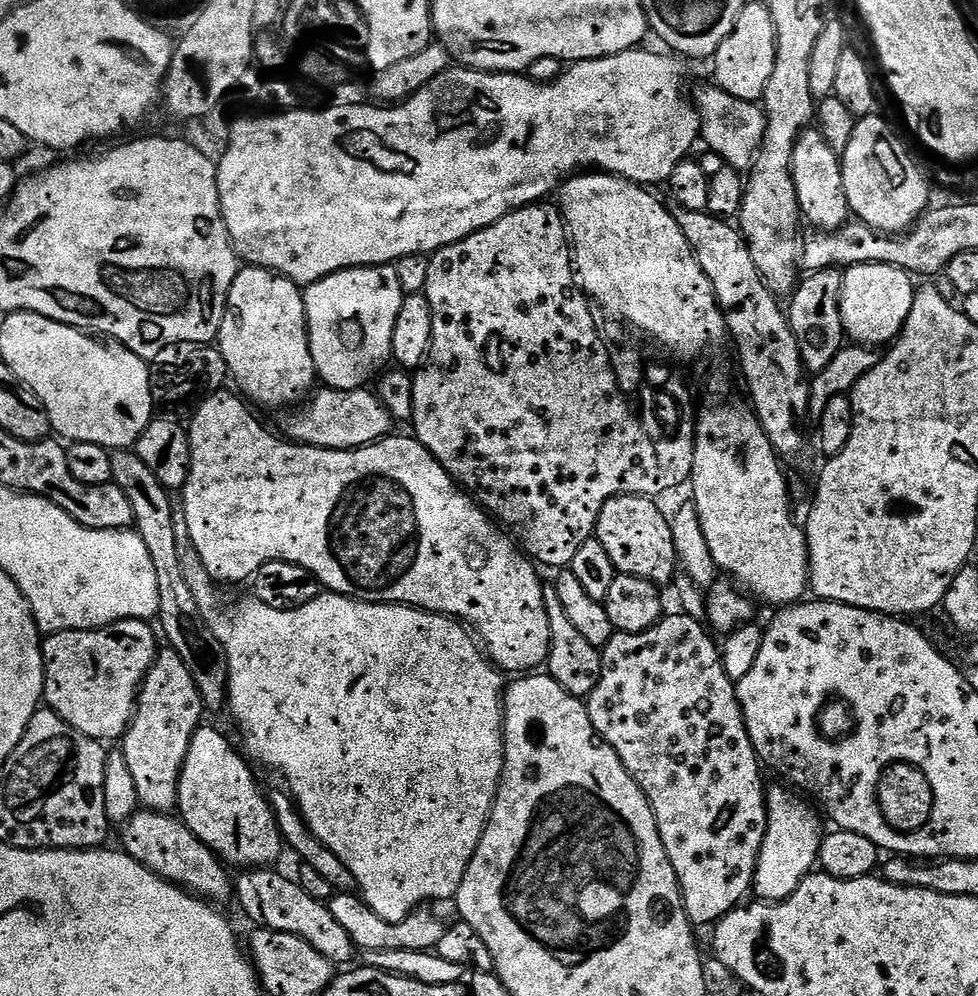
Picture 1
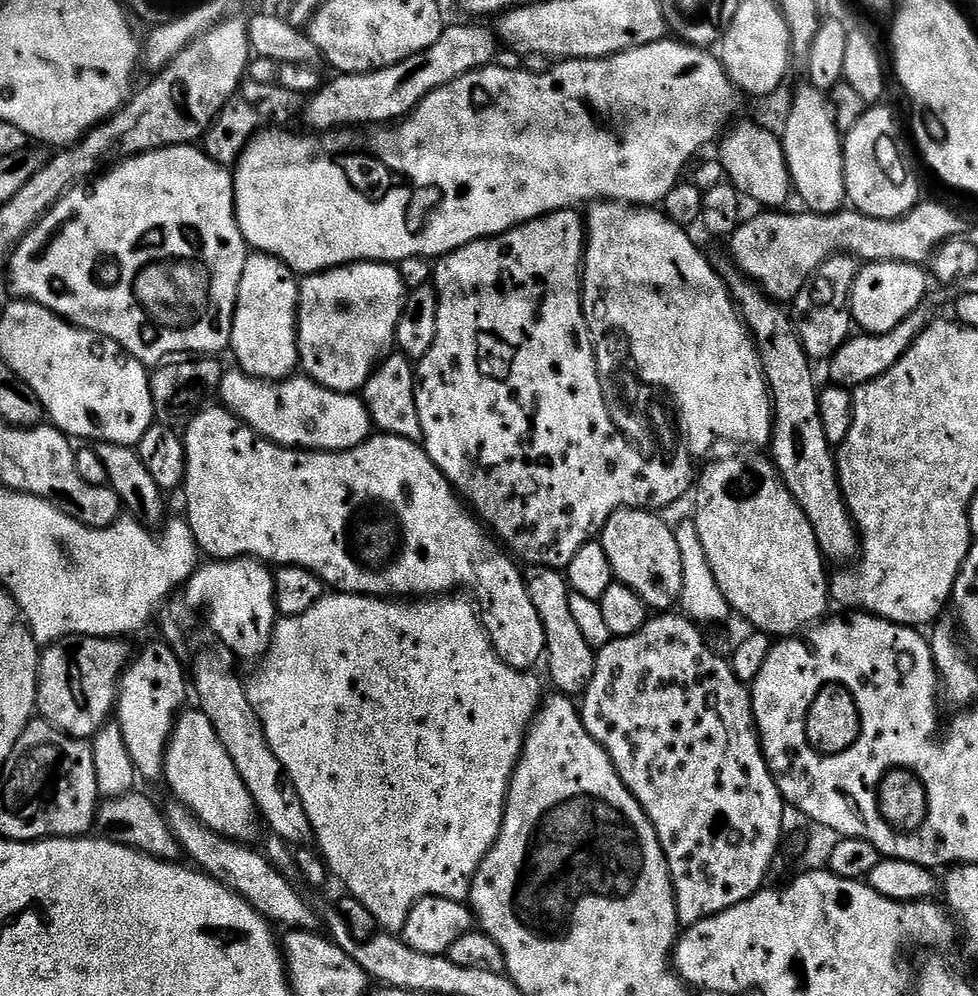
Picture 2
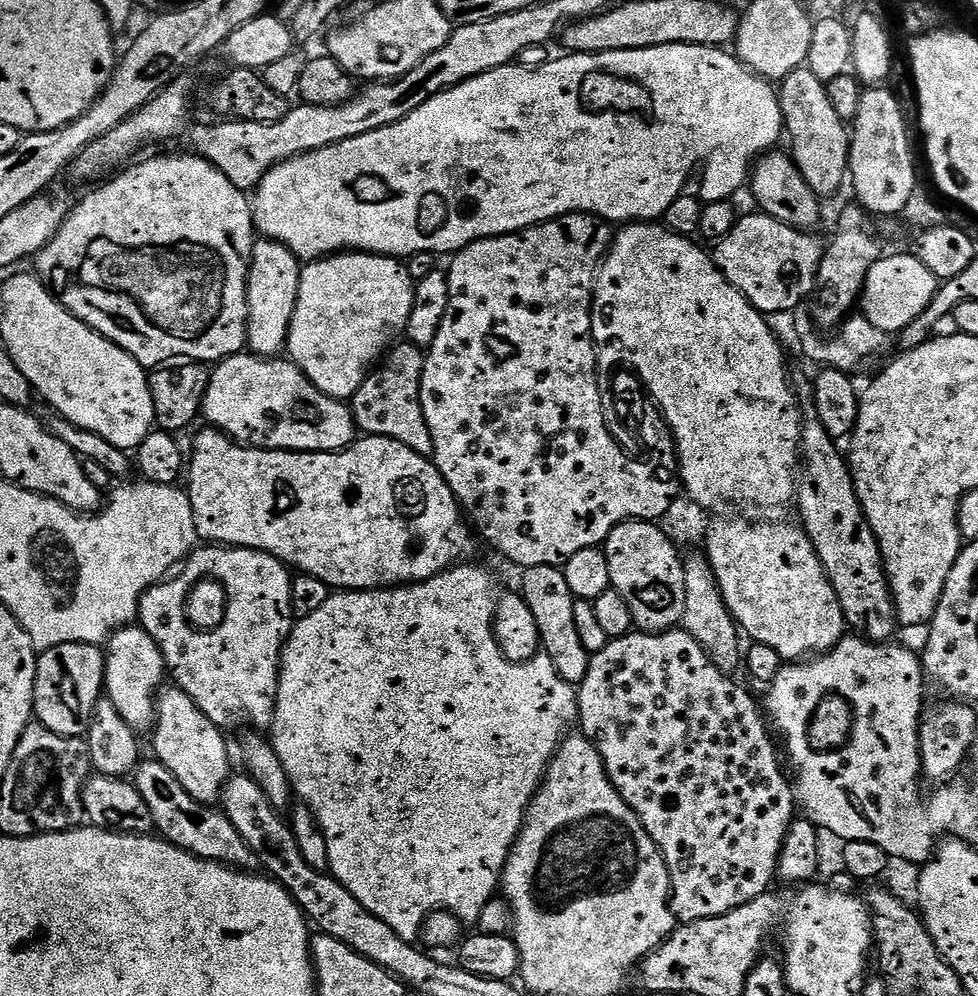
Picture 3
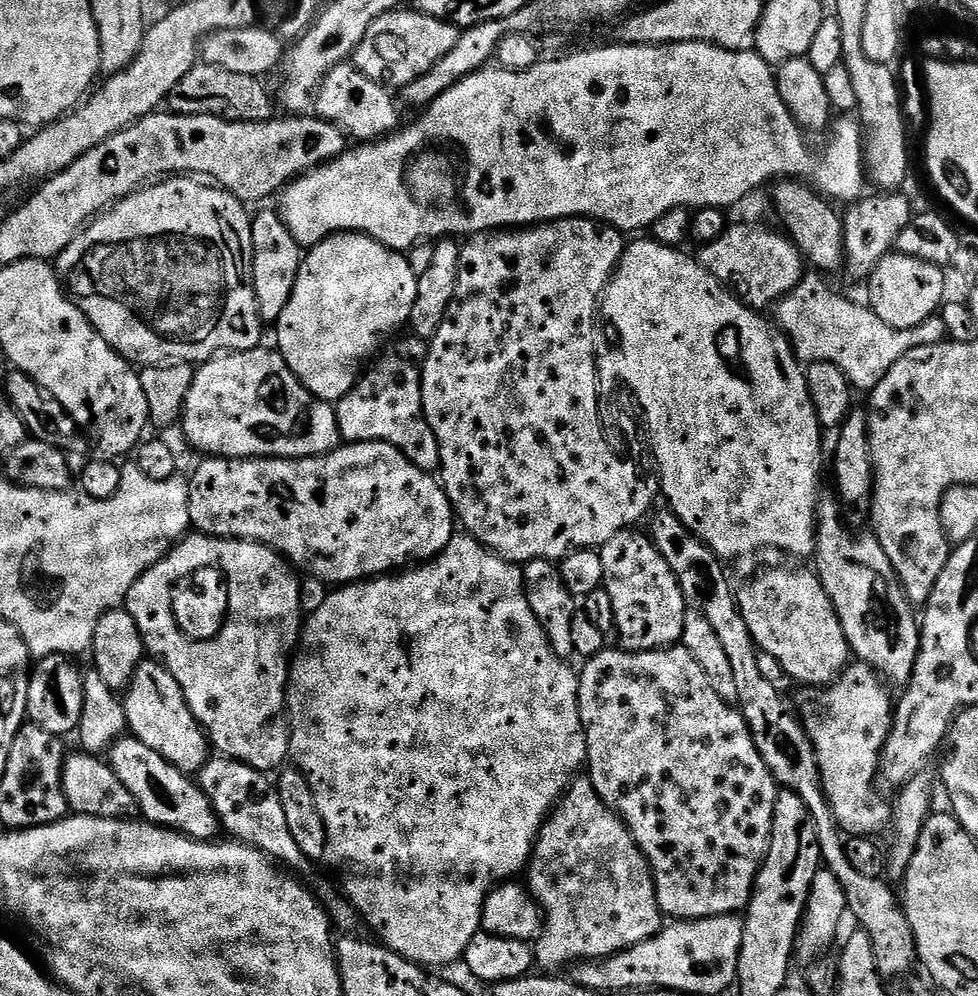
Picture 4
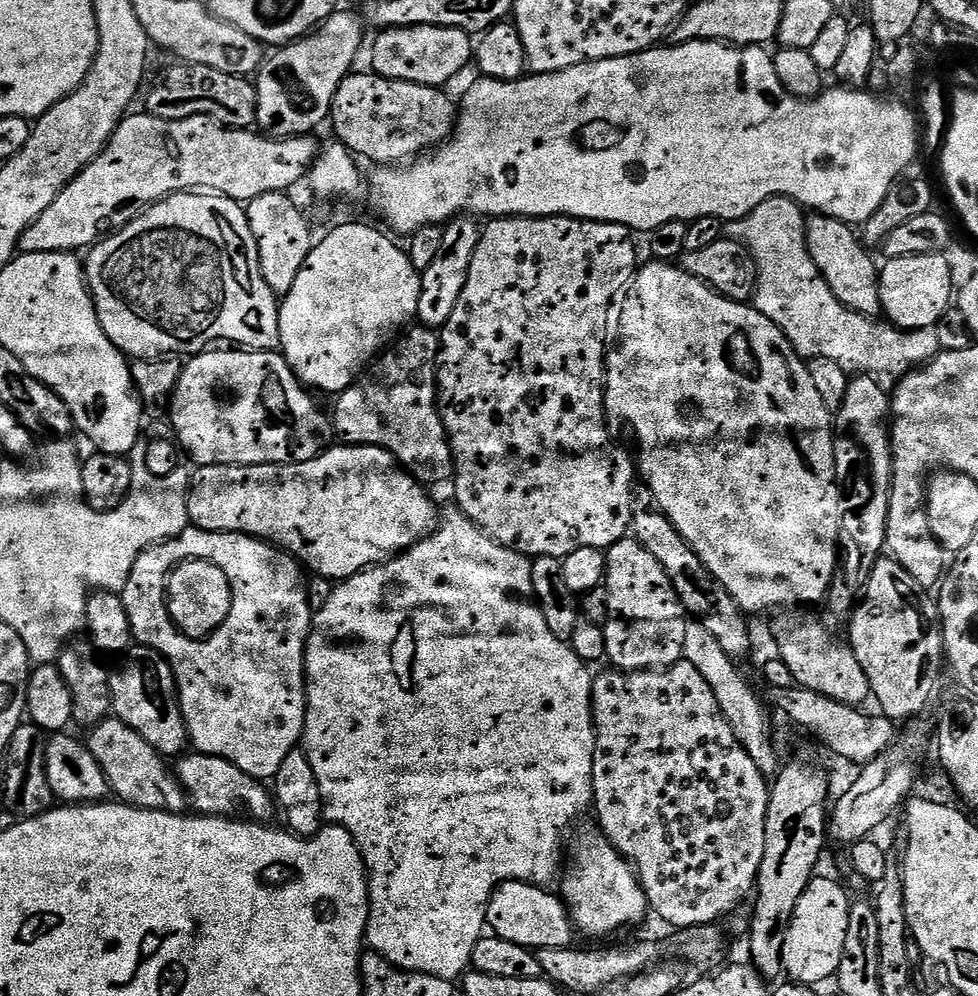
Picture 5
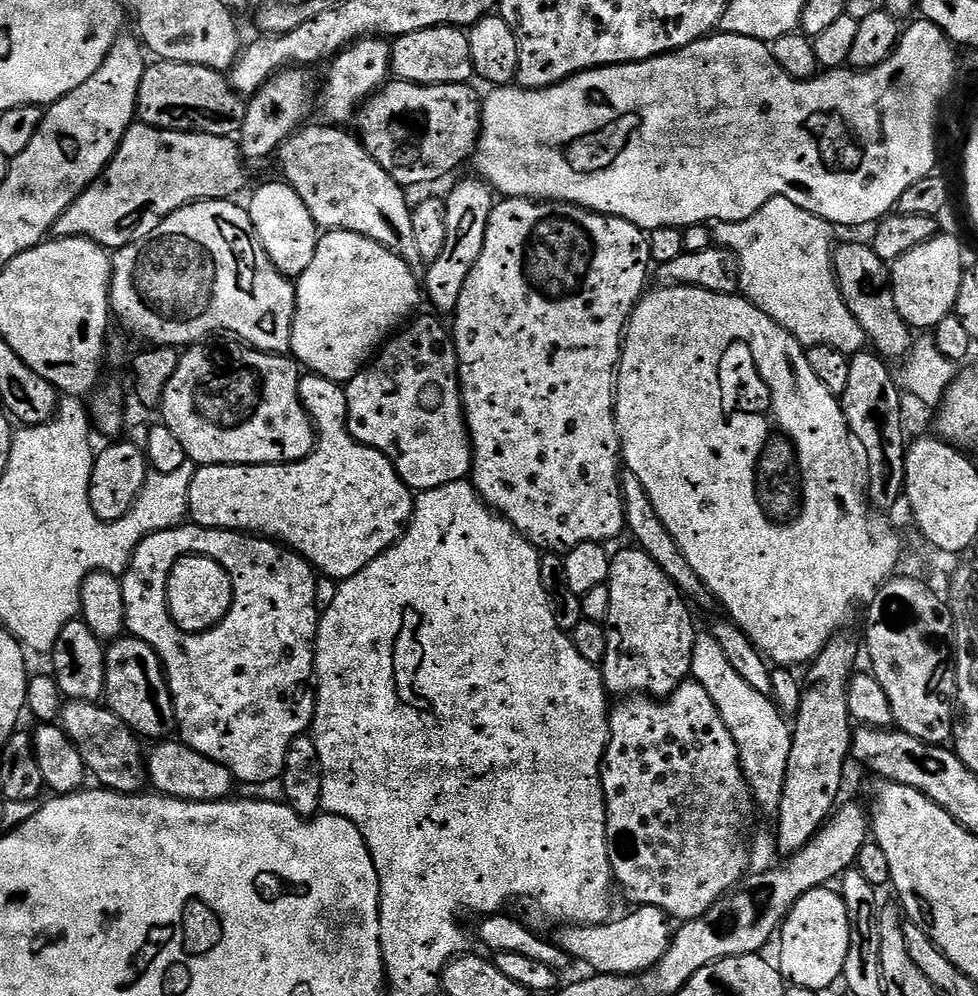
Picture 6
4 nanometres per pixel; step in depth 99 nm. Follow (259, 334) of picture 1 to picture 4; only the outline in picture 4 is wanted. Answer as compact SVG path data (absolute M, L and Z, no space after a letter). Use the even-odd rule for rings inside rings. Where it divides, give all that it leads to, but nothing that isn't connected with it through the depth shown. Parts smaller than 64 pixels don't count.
M279 211L260 212L252 216L252 277L262 320L275 322L282 310L286 310L286 302L290 302L294 294L301 259L302 245L284 224L284 217Z

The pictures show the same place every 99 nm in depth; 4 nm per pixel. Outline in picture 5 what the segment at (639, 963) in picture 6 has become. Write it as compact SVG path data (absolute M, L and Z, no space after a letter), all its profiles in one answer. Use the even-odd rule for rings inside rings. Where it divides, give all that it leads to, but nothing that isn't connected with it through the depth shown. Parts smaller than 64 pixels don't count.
M521 880L502 882L494 891L488 903L487 927L491 935L506 938L523 948L570 948L578 933L568 909L561 897L547 887L527 884Z

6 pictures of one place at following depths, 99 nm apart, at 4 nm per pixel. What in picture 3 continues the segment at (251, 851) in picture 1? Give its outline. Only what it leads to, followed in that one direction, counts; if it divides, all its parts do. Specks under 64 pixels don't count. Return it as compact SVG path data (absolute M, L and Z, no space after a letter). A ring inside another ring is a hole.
M179 687L170 688L161 691L156 702L155 759L166 766L166 770L170 770L178 782L182 782L182 790L186 790L190 798L203 804L215 805L221 799L224 784L233 771L232 764L228 761L225 733L214 722L210 722L210 718L206 718L200 707L181 692Z

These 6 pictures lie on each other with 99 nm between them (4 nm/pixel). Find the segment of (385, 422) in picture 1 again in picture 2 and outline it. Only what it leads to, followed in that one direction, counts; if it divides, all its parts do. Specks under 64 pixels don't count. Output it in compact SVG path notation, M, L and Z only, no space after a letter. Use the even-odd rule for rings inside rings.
M239 370L225 371L218 400L223 407L240 419L244 424L249 424L260 436L273 440L283 448L297 450L315 450L317 452L346 452L349 448L356 448L373 435L374 425L370 414L366 410L363 399L350 392L335 392L323 388L315 380L309 380L307 375L296 374L287 380L259 380L250 374Z

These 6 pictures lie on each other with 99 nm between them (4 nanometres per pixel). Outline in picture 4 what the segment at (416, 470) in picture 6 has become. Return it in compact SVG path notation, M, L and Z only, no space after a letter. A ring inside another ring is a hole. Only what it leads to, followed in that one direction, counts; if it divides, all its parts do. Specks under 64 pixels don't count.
M415 334L399 340L389 343L355 386L341 400L335 401L340 438L358 445L367 440L389 444L410 458L410 462L423 472L435 473L440 467L438 438L434 438L434 430L430 430L430 422L426 422L422 406L422 374L429 341L421 340Z

